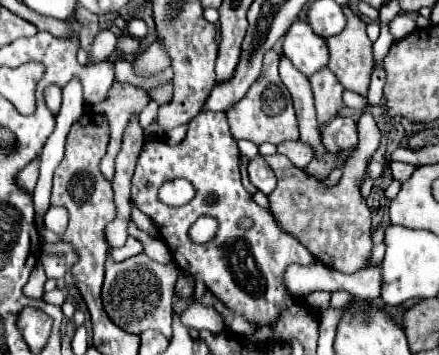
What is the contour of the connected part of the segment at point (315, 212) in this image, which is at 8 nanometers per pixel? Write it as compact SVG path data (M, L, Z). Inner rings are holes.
M365 111L358 121L358 149L355 151L355 155L349 159L349 163L345 165L345 171L343 171L343 177L341 181L333 187L333 189L327 189L323 183L319 183L317 179L309 177L303 169L295 167L285 155L269 155L265 157L267 165L273 169L275 177L277 177L277 187L275 191L269 195L269 207L273 209L275 217L279 219L279 223L289 231L293 233L311 253L317 261L321 261L323 265L327 267L333 267L341 273L357 273L361 269L367 269L371 267L371 249L373 249L373 241L371 241L371 211L369 207L365 205L363 197L361 197L361 191L359 187L355 185L355 181L363 175L365 171L365 165L369 161L369 157L377 151L379 143L381 143L381 133L379 133L379 127L375 123L375 119Z

